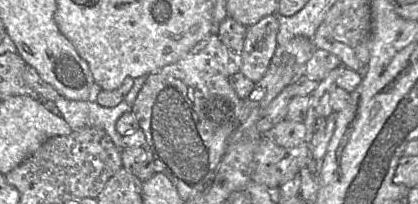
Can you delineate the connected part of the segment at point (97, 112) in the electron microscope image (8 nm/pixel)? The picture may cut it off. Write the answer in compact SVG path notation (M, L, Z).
M61 95L55 101L55 105L60 111L60 116L73 131L87 127L101 128L111 137L118 149L124 149L122 135L117 132L115 126L119 117L132 109L125 101L116 107L107 108L96 101L69 100Z

